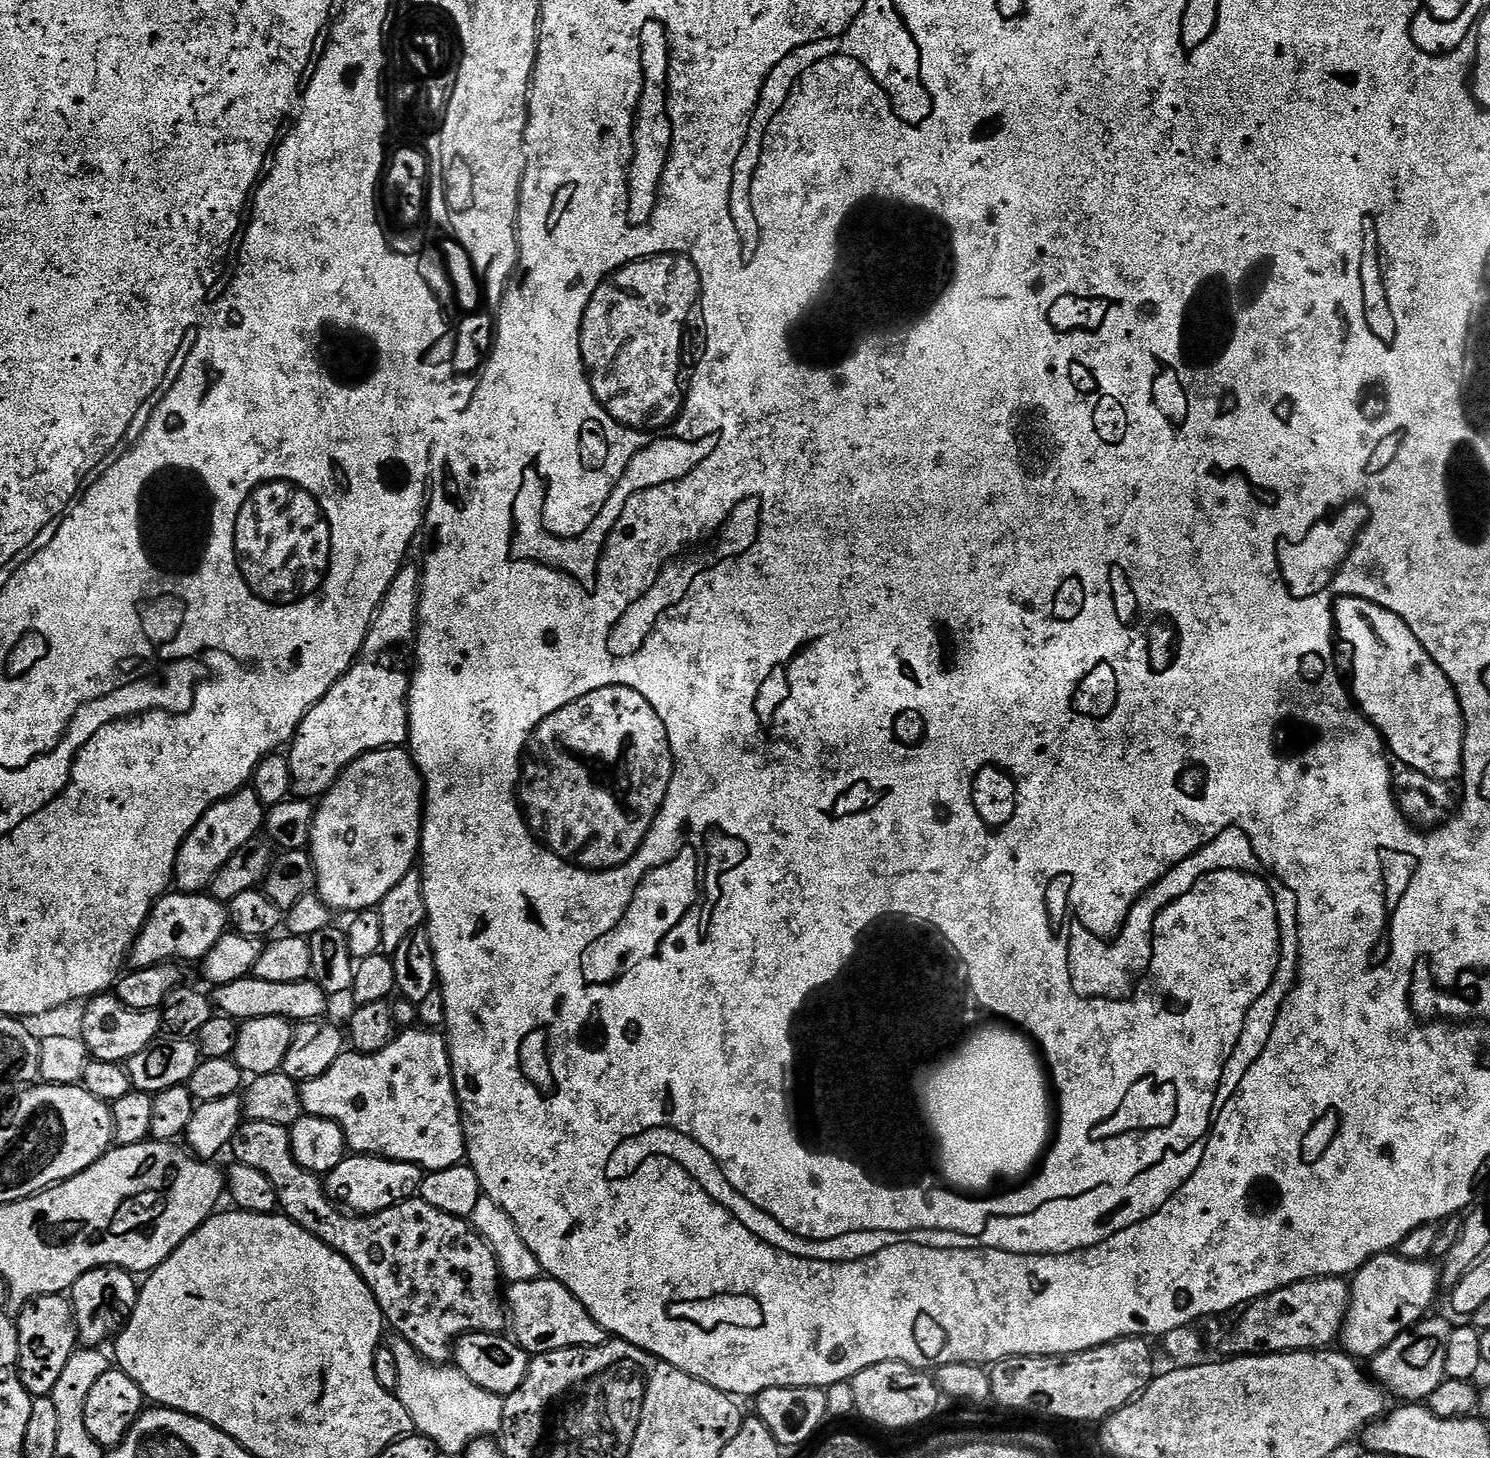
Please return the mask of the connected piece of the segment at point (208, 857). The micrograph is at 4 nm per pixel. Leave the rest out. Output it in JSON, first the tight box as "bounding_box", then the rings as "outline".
{"bounding_box":[174,786,266,893],"outline":[[[245,786],[232,796],[227,796],[222,802],[210,806],[206,814],[190,830],[188,837],[182,842],[176,859],[176,875],[174,884],[181,892],[203,893],[211,885],[214,874],[246,846],[246,842],[257,839],[256,832],[265,827],[266,806],[258,798],[256,791],[250,786]]]}

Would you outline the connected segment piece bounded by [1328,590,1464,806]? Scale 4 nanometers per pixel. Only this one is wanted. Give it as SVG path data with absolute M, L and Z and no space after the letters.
M1361 591L1338 592L1333 596L1328 596L1328 620L1329 633L1333 638L1345 640L1352 647L1352 684L1350 680L1350 695L1354 701L1355 707L1359 708L1361 713L1366 717L1368 722L1376 727L1383 738L1388 754L1388 763L1392 766L1392 792L1396 796L1396 800L1402 800L1404 805L1404 796L1412 792L1412 764L1416 764L1416 768L1424 768L1424 774L1428 774L1430 778L1433 776L1452 776L1452 772L1456 772L1456 768L1464 771L1464 715L1462 714L1462 706L1458 694L1454 690L1454 686L1450 682L1450 678L1438 666L1438 662L1434 662L1434 658L1430 658L1430 654L1426 654L1426 646L1422 646L1422 642L1418 642L1418 638L1414 638L1414 629L1411 623L1407 626L1398 618L1396 608L1389 608L1389 603L1381 603L1380 597L1362 594Z

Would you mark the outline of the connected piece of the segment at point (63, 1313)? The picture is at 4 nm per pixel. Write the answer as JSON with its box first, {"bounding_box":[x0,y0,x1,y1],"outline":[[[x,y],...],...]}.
{"bounding_box":[15,1295,78,1398],"outline":[[[67,1295],[35,1296],[23,1305],[20,1317],[15,1317],[18,1334],[20,1381],[34,1398],[51,1397],[66,1362],[78,1350],[76,1319],[71,1299]]]}

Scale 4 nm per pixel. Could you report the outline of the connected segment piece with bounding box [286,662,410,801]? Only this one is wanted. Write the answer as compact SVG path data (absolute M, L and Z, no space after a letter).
M357 662L348 669L330 690L312 707L302 718L287 749L292 792L299 799L315 801L332 789L334 781L346 770L346 766L353 764L358 757L379 748L399 748L408 743L408 685L409 673L400 668L387 668L384 664L363 664Z

